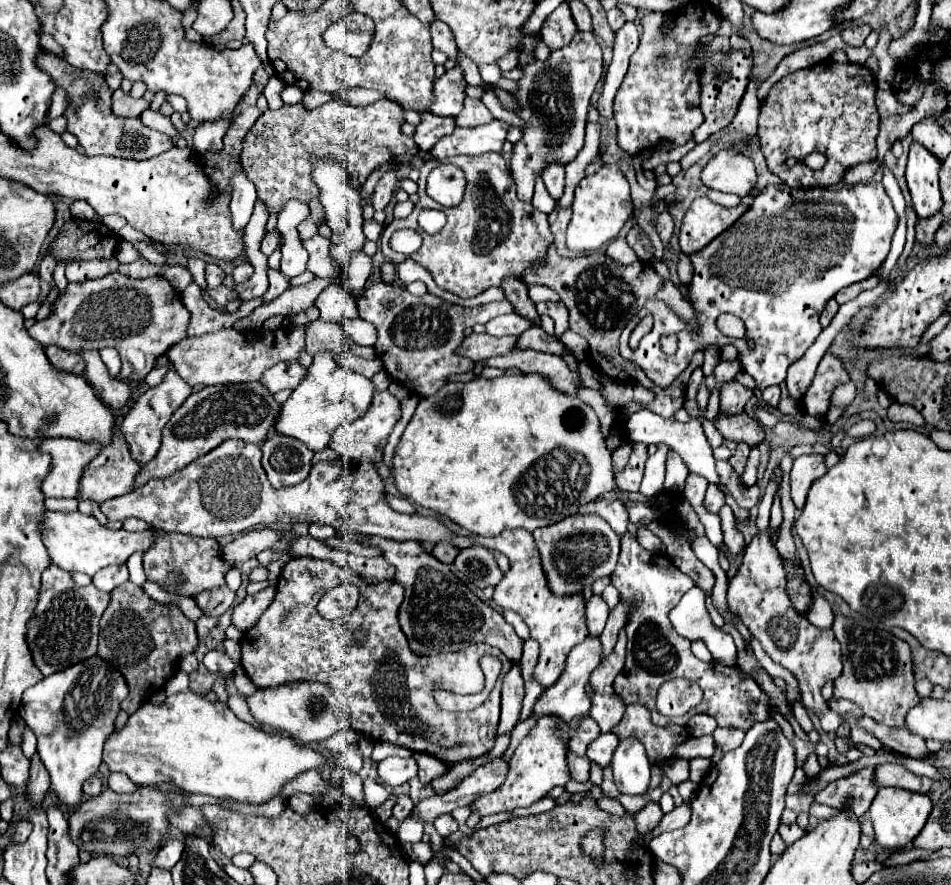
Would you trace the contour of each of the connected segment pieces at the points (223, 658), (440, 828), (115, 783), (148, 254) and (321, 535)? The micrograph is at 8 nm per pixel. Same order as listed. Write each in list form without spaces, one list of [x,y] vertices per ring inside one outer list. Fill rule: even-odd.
[[[211,650],[203,658],[203,664],[209,668],[209,672],[219,672],[219,674],[225,674],[225,676],[231,676],[233,670],[235,670],[233,660],[223,650]]]
[[[443,814],[443,816],[439,816],[435,822],[433,822],[433,826],[435,826],[435,830],[437,830],[437,834],[439,836],[449,836],[449,834],[453,834],[457,828],[459,828],[459,824],[457,824],[457,820],[453,820],[449,814]]]
[[[111,774],[107,780],[107,786],[115,792],[133,792],[137,788],[137,784],[133,784],[129,778],[125,778],[123,774]]]
[[[143,240],[133,242],[133,246],[135,246],[135,250],[137,250],[145,260],[149,260],[149,262],[153,262],[153,264],[165,264],[165,262],[167,262],[163,254],[159,254],[155,248],[151,248],[151,244],[147,244],[147,242],[143,242]]]
[[[311,524],[309,526],[309,534],[317,540],[327,540],[335,536],[335,528],[333,526],[319,526],[319,524]]]

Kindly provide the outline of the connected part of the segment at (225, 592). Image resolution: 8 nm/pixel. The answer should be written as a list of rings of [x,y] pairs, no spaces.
[[[219,586],[215,590],[205,590],[203,594],[193,596],[197,606],[211,616],[221,616],[229,606],[233,606],[235,592],[231,592],[227,586]]]

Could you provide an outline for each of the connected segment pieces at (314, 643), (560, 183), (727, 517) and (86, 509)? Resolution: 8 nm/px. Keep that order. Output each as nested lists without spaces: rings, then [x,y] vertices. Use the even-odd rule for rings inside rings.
[[[291,558],[283,572],[279,574],[277,582],[277,594],[275,600],[269,604],[269,608],[263,612],[263,618],[247,630],[241,636],[241,650],[243,658],[241,664],[247,672],[247,676],[253,680],[257,688],[275,688],[285,682],[297,682],[297,680],[317,680],[327,682],[329,686],[363,686],[359,682],[371,682],[367,686],[365,698],[355,696],[355,700],[349,700],[351,704],[351,728],[369,736],[375,742],[391,742],[397,746],[405,746],[413,752],[425,752],[439,760],[443,760],[449,768],[463,762],[463,760],[475,760],[479,756],[485,756],[497,736],[497,724],[499,724],[499,702],[501,702],[501,680],[497,680],[495,688],[489,694],[489,700],[485,700],[479,708],[471,712],[445,712],[437,706],[433,690],[443,688],[455,694],[471,694],[475,674],[479,672],[479,660],[487,654],[495,656],[495,648],[489,644],[471,644],[465,650],[449,652],[449,654],[437,654],[437,656],[417,656],[407,644],[405,634],[401,632],[397,624],[397,612],[403,602],[403,586],[399,582],[367,582],[359,574],[345,574],[345,582],[353,582],[359,588],[359,604],[357,608],[347,614],[341,620],[325,620],[317,614],[315,606],[323,598],[323,594],[337,584],[341,584],[341,568],[327,560],[315,560],[315,558]],[[357,628],[365,628],[369,632],[367,642],[363,648],[355,648],[353,632]]]
[[[549,166],[545,172],[543,172],[543,184],[549,192],[549,196],[553,200],[559,200],[563,196],[563,186],[565,186],[565,170],[563,166]]]
[[[723,506],[718,512],[721,518],[721,528],[724,535],[724,543],[728,547],[727,558],[733,559],[746,546],[743,534],[736,528],[735,517],[729,506]]]
[[[83,500],[83,502],[79,502],[79,512],[97,518],[99,524],[103,524],[103,526],[107,524],[107,518],[105,518],[103,512],[99,510],[99,504],[97,504],[97,502],[91,502],[91,500]]]

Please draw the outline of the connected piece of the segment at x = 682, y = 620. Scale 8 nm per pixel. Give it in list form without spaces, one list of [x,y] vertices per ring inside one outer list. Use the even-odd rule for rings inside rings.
[[[695,585],[689,589],[689,592],[679,600],[679,604],[671,610],[669,618],[683,638],[687,638],[689,642],[701,640],[715,662],[723,666],[735,666],[737,654],[735,642],[729,632],[717,628],[711,622],[705,604],[705,592],[701,588]]]

